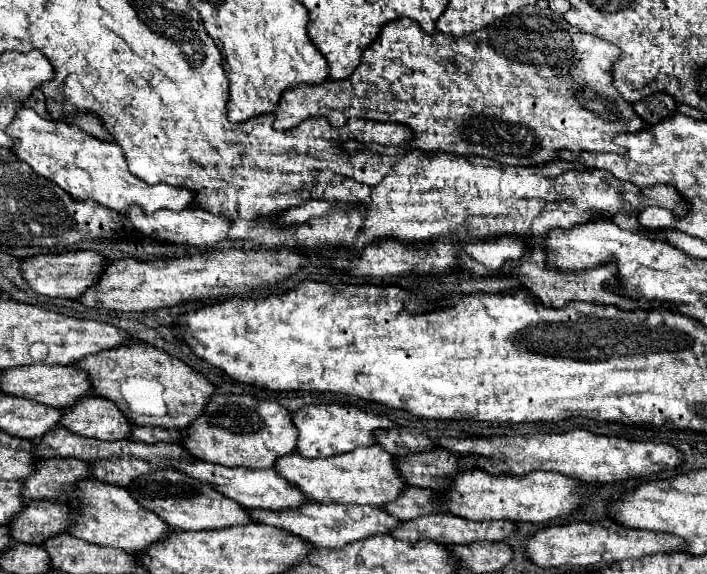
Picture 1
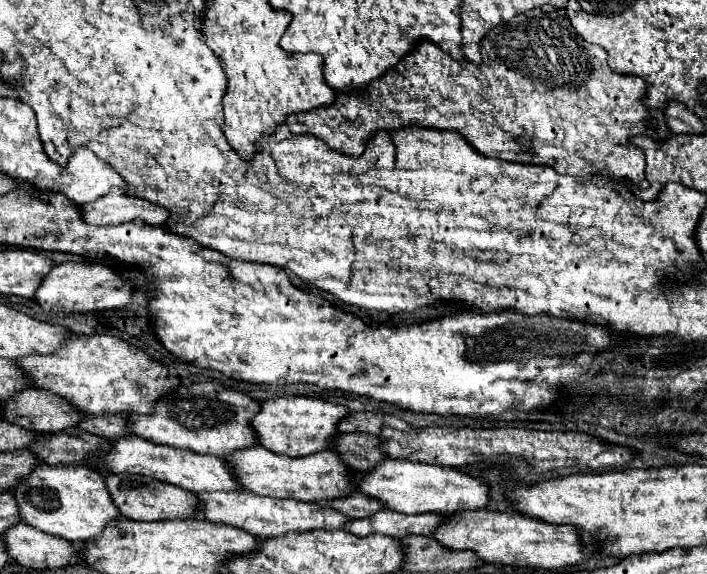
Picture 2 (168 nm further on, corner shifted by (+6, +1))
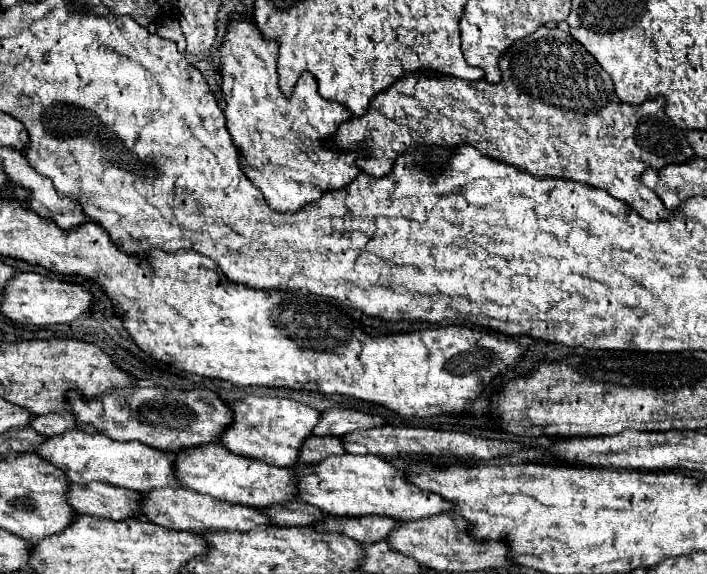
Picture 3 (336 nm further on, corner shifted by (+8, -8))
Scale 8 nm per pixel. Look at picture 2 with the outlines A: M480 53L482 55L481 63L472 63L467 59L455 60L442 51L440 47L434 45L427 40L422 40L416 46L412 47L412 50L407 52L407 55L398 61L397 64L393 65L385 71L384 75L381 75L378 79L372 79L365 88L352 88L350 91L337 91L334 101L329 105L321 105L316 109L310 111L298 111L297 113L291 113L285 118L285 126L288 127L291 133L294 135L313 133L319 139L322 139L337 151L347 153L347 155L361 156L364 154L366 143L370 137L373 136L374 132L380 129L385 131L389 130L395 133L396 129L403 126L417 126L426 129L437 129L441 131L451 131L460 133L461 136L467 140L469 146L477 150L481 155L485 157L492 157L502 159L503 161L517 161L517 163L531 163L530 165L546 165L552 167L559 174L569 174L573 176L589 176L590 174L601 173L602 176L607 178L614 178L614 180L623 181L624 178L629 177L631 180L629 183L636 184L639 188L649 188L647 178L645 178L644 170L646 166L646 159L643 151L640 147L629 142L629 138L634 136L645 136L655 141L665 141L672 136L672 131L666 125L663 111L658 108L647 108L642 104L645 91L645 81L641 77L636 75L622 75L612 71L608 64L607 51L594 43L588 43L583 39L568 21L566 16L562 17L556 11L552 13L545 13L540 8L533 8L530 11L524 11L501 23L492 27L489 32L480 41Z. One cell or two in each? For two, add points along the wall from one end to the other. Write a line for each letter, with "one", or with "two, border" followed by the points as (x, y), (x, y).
A: one

